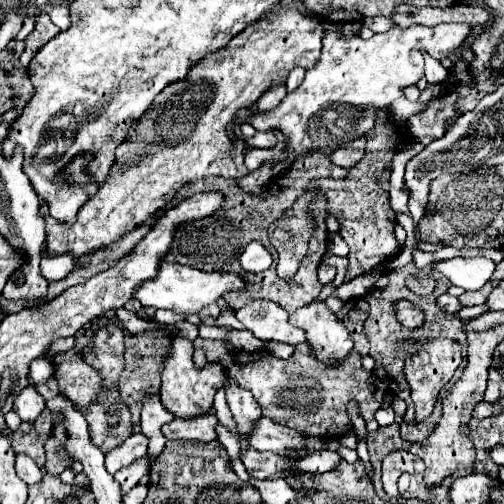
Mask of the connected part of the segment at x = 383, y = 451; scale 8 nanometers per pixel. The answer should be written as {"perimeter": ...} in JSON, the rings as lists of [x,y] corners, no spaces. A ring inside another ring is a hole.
{"perimeter":[[[395,397],[392,402],[392,407],[395,411],[395,422],[391,426],[379,428],[375,432],[369,432],[367,436],[367,446],[369,446],[369,456],[371,456],[371,464],[373,464],[374,476],[372,483],[376,494],[382,500],[389,501],[389,496],[384,491],[381,482],[381,460],[395,452],[395,450],[407,450],[407,442],[401,438],[399,431],[400,420],[402,420],[407,405],[403,400]]]}

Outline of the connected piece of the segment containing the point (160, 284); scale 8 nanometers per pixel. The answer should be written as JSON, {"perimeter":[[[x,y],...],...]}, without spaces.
{"perimeter":[[[161,262],[157,268],[157,276],[153,280],[145,280],[135,292],[133,298],[137,298],[143,306],[173,310],[179,314],[199,314],[199,310],[205,304],[217,302],[225,292],[243,288],[245,282],[237,274],[221,274],[221,272],[201,272],[189,266]]]}

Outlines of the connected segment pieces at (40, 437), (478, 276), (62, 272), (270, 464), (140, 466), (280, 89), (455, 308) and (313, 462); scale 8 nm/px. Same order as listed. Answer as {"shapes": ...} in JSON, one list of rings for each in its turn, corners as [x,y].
{"shapes":[[[[45,408],[41,412],[39,420],[33,422],[21,422],[21,426],[13,432],[13,450],[15,452],[25,452],[27,456],[31,456],[39,468],[45,462],[45,452],[43,452],[43,442],[45,438],[49,438],[51,434],[51,412],[49,408]]],[[[451,258],[451,260],[441,260],[435,262],[435,270],[443,274],[451,284],[461,286],[465,290],[479,290],[483,288],[493,270],[495,262],[491,258]]],[[[43,246],[41,252],[41,276],[47,282],[57,282],[69,276],[73,270],[77,270],[77,258],[73,254],[61,254],[61,256],[49,256],[47,248]]],[[[249,448],[247,452],[239,452],[239,460],[243,462],[245,470],[251,476],[259,476],[259,478],[291,468],[291,460],[285,460],[283,456],[275,456],[273,452],[259,452],[253,448]]],[[[139,458],[139,460],[135,460],[133,464],[123,466],[123,468],[115,474],[115,480],[121,484],[123,494],[129,492],[133,486],[137,486],[139,480],[141,480],[145,474],[149,474],[149,466],[151,466],[151,462],[149,462],[147,458]]],[[[277,84],[277,86],[273,86],[273,88],[269,88],[259,100],[257,100],[257,108],[261,110],[261,112],[265,112],[265,110],[271,110],[271,108],[275,108],[281,100],[283,100],[283,96],[287,94],[287,90],[285,90],[285,84]]],[[[451,294],[439,296],[439,298],[437,298],[437,304],[439,304],[443,310],[447,310],[449,314],[455,314],[455,312],[459,312],[459,310],[463,308],[461,302],[459,302],[459,298],[455,298],[455,296],[451,296]]],[[[321,450],[321,452],[313,452],[311,456],[307,456],[305,460],[295,462],[297,468],[301,468],[301,472],[313,472],[313,474],[323,474],[333,470],[339,464],[341,456],[333,450]]]]}

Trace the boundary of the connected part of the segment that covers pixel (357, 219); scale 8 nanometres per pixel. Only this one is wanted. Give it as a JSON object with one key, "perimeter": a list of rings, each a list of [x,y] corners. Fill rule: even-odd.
{"perimeter":[[[379,110],[379,112],[377,112],[373,130],[365,134],[365,138],[367,138],[365,156],[349,170],[347,178],[339,178],[339,180],[337,180],[337,178],[317,179],[311,183],[309,189],[306,191],[309,192],[309,190],[311,190],[311,192],[313,192],[312,202],[316,194],[316,187],[323,188],[323,192],[325,192],[325,196],[327,196],[327,212],[337,218],[337,222],[339,222],[339,234],[341,234],[341,238],[349,244],[349,266],[347,266],[345,282],[353,280],[353,278],[359,276],[359,274],[365,274],[367,270],[371,270],[371,268],[377,266],[377,264],[389,262],[391,258],[395,258],[395,256],[401,252],[401,246],[397,244],[395,234],[393,234],[393,222],[391,222],[391,220],[395,218],[395,214],[393,214],[393,210],[389,208],[389,192],[387,192],[389,172],[387,172],[385,168],[391,164],[391,158],[393,158],[393,154],[395,154],[395,150],[397,150],[397,148],[389,148],[389,138],[391,138],[393,142],[401,142],[401,144],[407,144],[409,140],[407,140],[407,138],[401,138],[401,136],[403,136],[403,134],[401,134],[401,128],[393,126],[389,118],[391,118],[389,112],[385,112],[385,110]]]}

